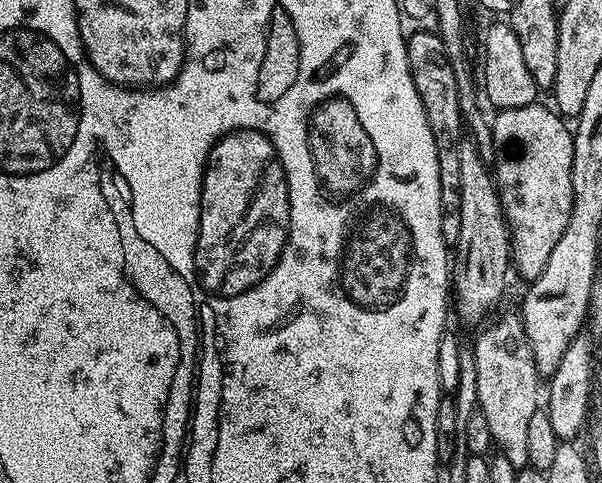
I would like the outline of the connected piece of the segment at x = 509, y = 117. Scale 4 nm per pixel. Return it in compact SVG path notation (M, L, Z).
M543 103L498 111L493 125L497 150L495 178L505 219L509 222L511 263L525 281L537 279L543 273L551 249L555 249L567 229L573 204L573 131L552 106L544 107Z

